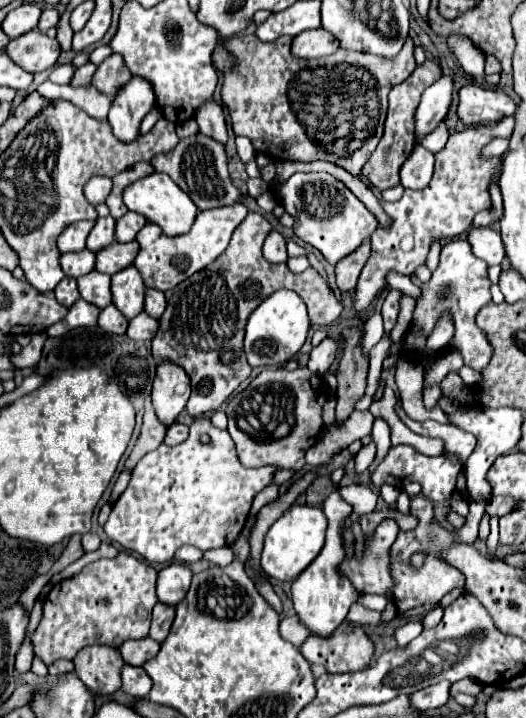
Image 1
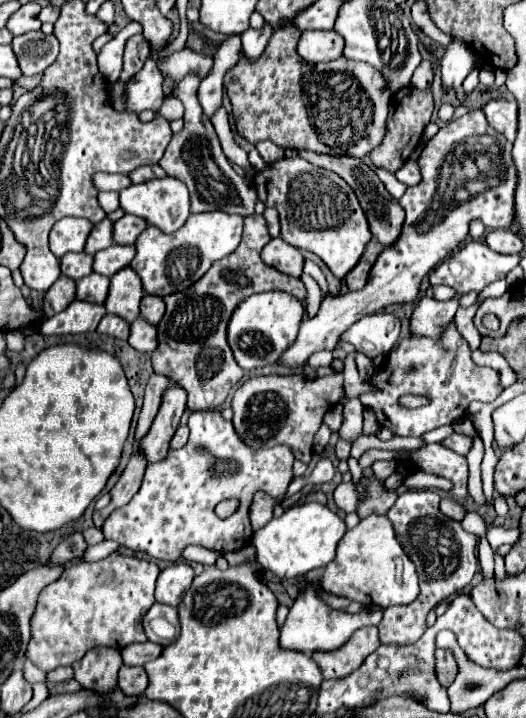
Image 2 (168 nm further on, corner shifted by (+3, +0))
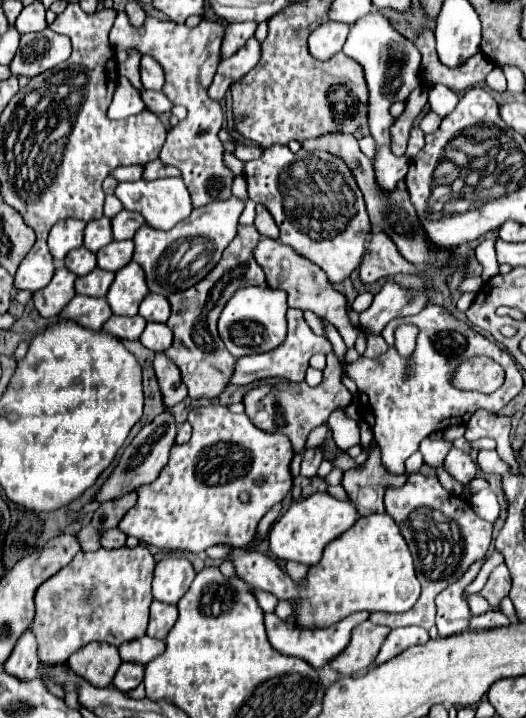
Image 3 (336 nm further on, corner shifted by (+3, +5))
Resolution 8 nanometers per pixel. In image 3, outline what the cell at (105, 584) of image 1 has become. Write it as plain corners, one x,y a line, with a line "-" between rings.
144,545
120,547
120,549
98,549
94,553
80,551
64,569
52,579
44,581
36,591
36,619
30,625
38,641
40,663
62,665
68,657
90,641
104,641
110,645
122,645
126,641
140,639
148,625
148,607
152,603
152,573
156,561

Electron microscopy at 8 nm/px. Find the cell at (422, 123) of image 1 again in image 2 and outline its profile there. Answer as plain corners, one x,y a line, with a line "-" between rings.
452,38
452,42
446,46
446,52
440,60
444,88
450,90
456,86
462,86
464,78
472,70
478,70
482,66
484,64
478,60
478,56
468,48
468,44
462,38

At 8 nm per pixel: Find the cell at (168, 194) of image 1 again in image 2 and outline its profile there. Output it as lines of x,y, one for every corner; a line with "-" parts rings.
160,178
160,180
150,180
142,184
132,184
120,192
120,208
126,214
136,214
144,218
148,224
160,228
162,232
170,234
176,232
178,228
184,226
186,218
190,216
190,198
188,198
188,188
182,180
176,178

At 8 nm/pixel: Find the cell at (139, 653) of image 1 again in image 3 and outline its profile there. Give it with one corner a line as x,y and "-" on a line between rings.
144,635
144,637
136,639
136,641
128,641
128,643
120,645
118,649
120,649
122,661
132,661
132,663
146,665
150,659
164,653
166,643
160,641
160,639
152,639
152,637

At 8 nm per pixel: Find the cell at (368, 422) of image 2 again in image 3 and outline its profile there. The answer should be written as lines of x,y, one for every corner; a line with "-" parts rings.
370,447
368,459
356,467
348,469
342,479
342,487
346,489
350,501
356,505
360,515
382,513
384,511
384,491
388,487
402,487
406,483
406,475
394,477
384,471
380,463
378,447

